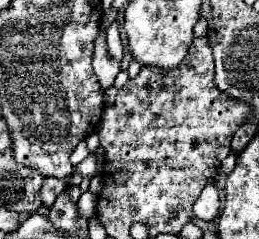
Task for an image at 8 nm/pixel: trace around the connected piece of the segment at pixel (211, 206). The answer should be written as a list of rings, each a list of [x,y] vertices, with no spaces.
[[[206,185],[202,195],[198,197],[198,203],[194,203],[194,213],[204,219],[204,221],[212,221],[220,211],[220,197],[218,197],[218,189],[216,185]]]

